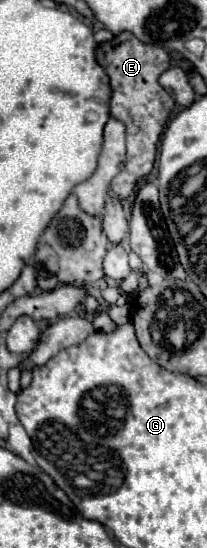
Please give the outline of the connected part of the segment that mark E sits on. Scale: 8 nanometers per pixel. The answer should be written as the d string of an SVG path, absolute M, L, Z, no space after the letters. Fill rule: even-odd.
M122 32L114 36L110 42L100 44L96 58L98 58L98 64L104 66L106 74L110 76L110 86L112 86L110 114L126 124L128 160L122 172L112 180L112 190L120 198L128 198L136 190L136 184L144 182L148 174L152 172L158 140L170 118L170 112L176 106L170 94L158 82L160 74L170 68L170 54L160 46L142 44L130 32Z

